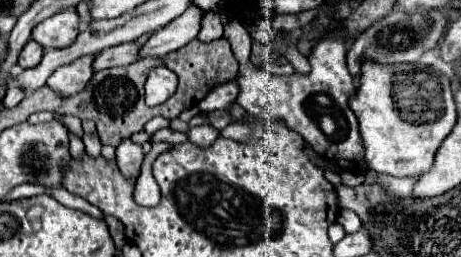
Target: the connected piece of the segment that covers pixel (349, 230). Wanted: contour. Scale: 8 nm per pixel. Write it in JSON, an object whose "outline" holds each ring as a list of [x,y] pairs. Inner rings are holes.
{"outline":[[[342,210],[342,212],[340,212],[338,222],[344,226],[346,234],[354,234],[354,232],[358,232],[358,230],[362,228],[360,218],[358,218],[354,212],[348,212],[348,210]]]}

